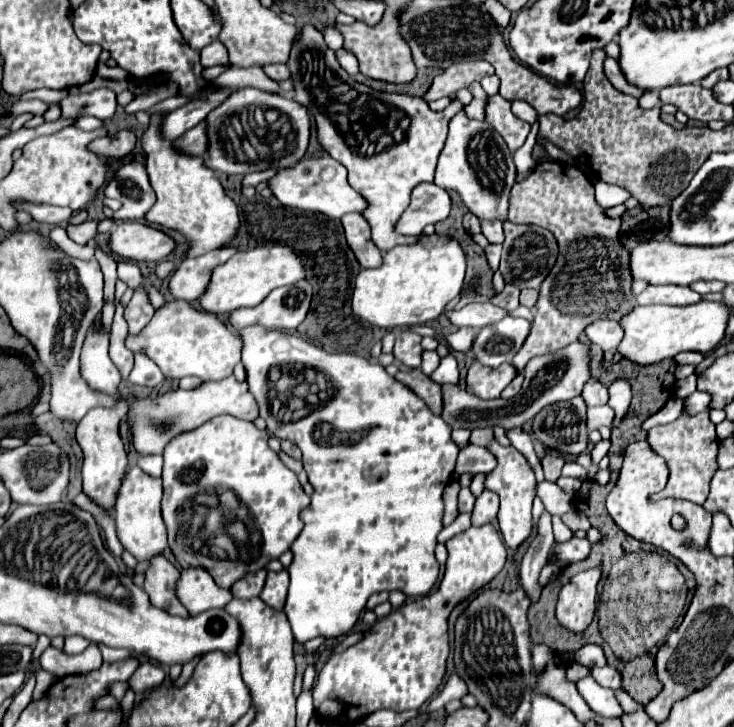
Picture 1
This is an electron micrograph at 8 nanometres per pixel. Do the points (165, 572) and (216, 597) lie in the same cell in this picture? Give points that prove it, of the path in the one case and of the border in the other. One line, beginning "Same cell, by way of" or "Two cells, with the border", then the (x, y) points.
Two cells, with the border (180, 571), (175, 584), (175, 594), (180, 603), (188, 609), (190, 616)

